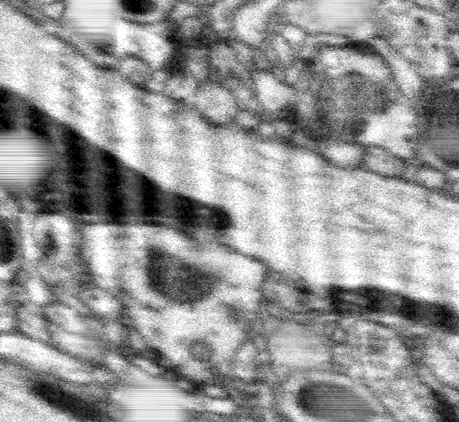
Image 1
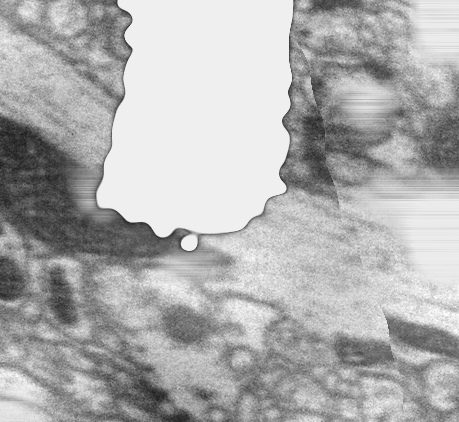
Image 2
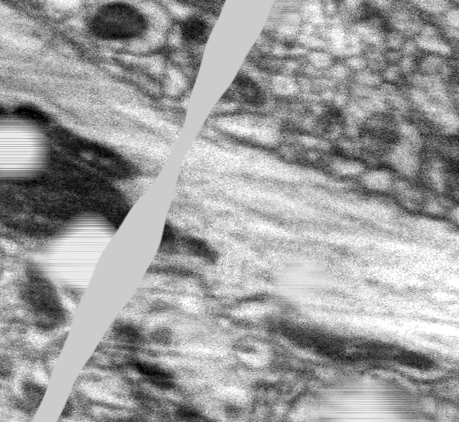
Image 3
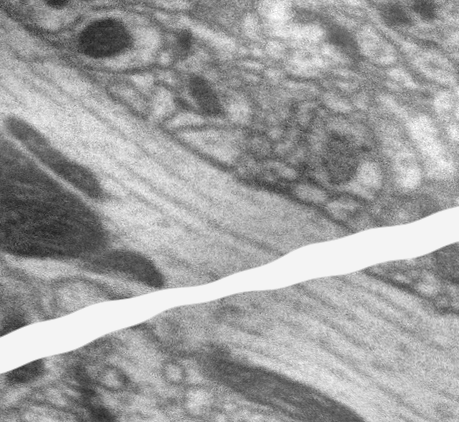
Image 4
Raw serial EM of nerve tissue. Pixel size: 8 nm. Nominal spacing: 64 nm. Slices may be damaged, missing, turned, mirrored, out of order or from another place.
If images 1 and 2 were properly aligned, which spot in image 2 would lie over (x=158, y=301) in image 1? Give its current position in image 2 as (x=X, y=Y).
(x=165, y=341)

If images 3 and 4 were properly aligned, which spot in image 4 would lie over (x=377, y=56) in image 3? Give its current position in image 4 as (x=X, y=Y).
(x=343, y=83)

